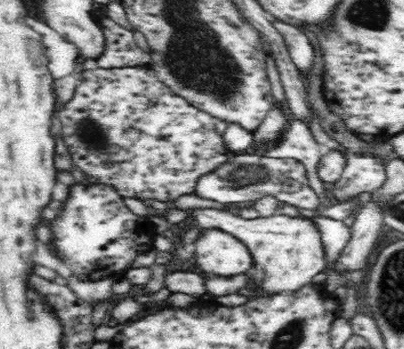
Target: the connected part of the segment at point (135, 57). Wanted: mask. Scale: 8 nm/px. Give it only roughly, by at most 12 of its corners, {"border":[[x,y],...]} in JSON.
{"border":[[107,17],[98,20],[106,51],[98,68],[149,67],[150,53],[132,31]]}

